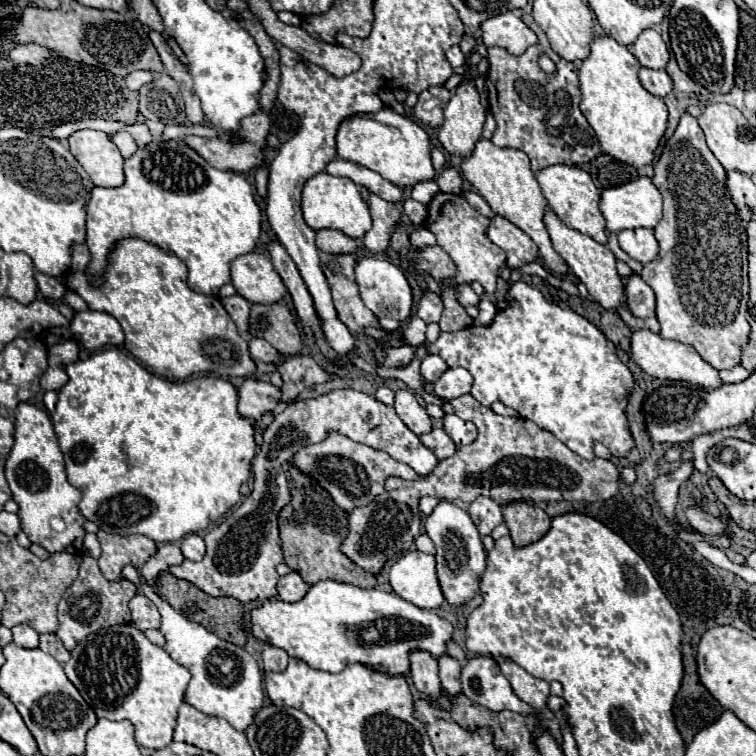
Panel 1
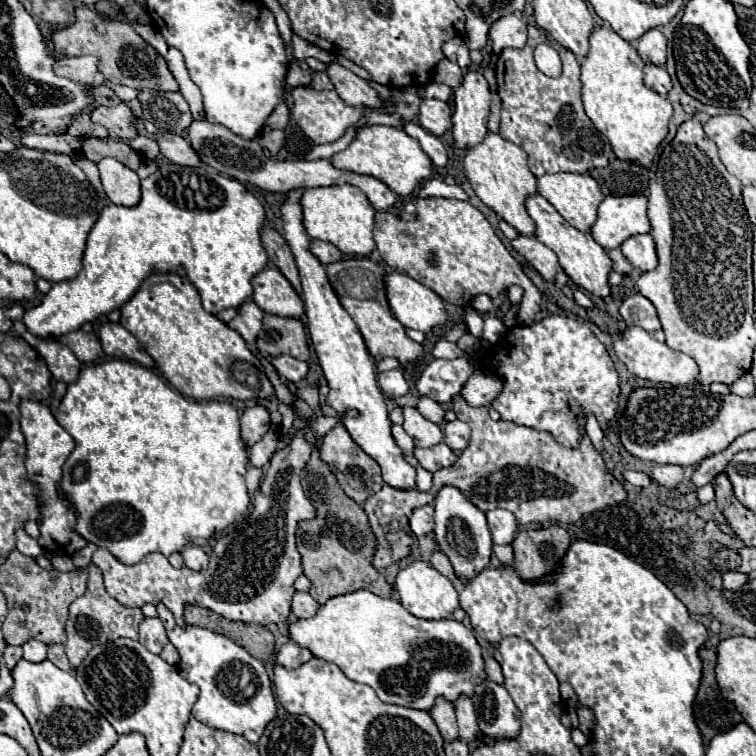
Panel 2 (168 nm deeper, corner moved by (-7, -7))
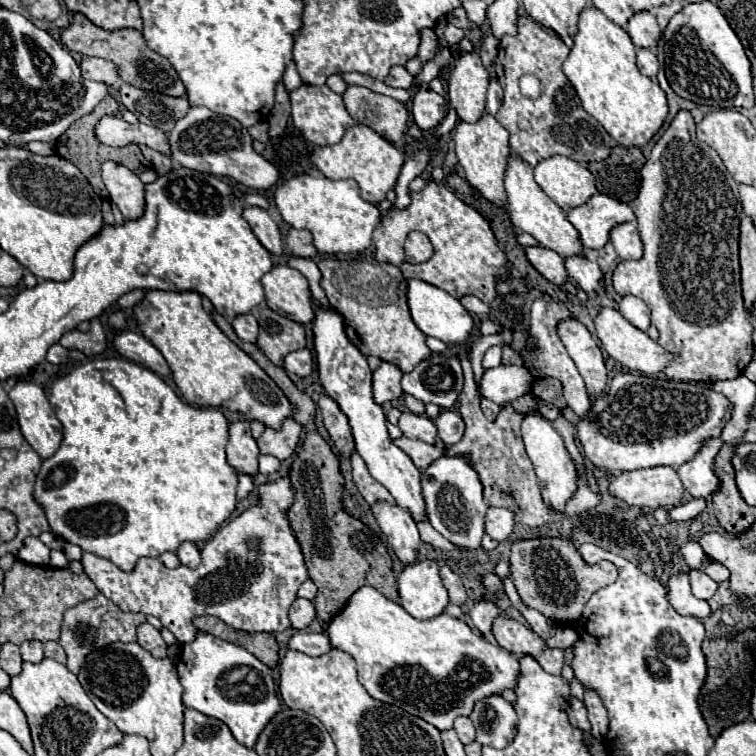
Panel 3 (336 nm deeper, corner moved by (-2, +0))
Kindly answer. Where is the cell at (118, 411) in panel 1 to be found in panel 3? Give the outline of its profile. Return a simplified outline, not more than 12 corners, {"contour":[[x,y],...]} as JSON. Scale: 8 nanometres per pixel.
{"contour":[[124,358],[54,380],[34,500],[130,572],[236,508],[228,420]]}

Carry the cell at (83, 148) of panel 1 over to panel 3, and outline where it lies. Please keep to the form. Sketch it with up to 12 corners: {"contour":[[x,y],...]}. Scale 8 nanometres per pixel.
{"contour":[[102,164],[102,182],[124,220],[144,214],[144,184],[122,164]]}

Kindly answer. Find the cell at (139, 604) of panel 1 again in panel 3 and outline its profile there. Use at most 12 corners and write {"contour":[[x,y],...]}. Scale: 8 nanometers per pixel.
{"contour":[[150,624],[138,628],[138,644],[154,658],[166,656],[166,642]]}

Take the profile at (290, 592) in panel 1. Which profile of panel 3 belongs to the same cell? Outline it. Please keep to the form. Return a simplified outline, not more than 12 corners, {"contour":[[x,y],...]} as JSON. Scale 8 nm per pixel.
{"contour":[[296,598],[290,608],[292,628],[304,630],[316,618],[310,600]]}

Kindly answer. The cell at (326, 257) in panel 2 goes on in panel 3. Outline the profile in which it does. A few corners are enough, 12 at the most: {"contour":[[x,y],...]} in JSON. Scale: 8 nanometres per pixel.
{"contour":[[290,228],[286,248],[292,256],[312,258],[318,254],[308,230]]}

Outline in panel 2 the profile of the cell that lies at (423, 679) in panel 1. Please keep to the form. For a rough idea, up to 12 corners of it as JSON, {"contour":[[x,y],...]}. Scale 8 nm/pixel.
{"contour":[[435,697],[431,717],[443,739],[457,739],[455,705]]}

